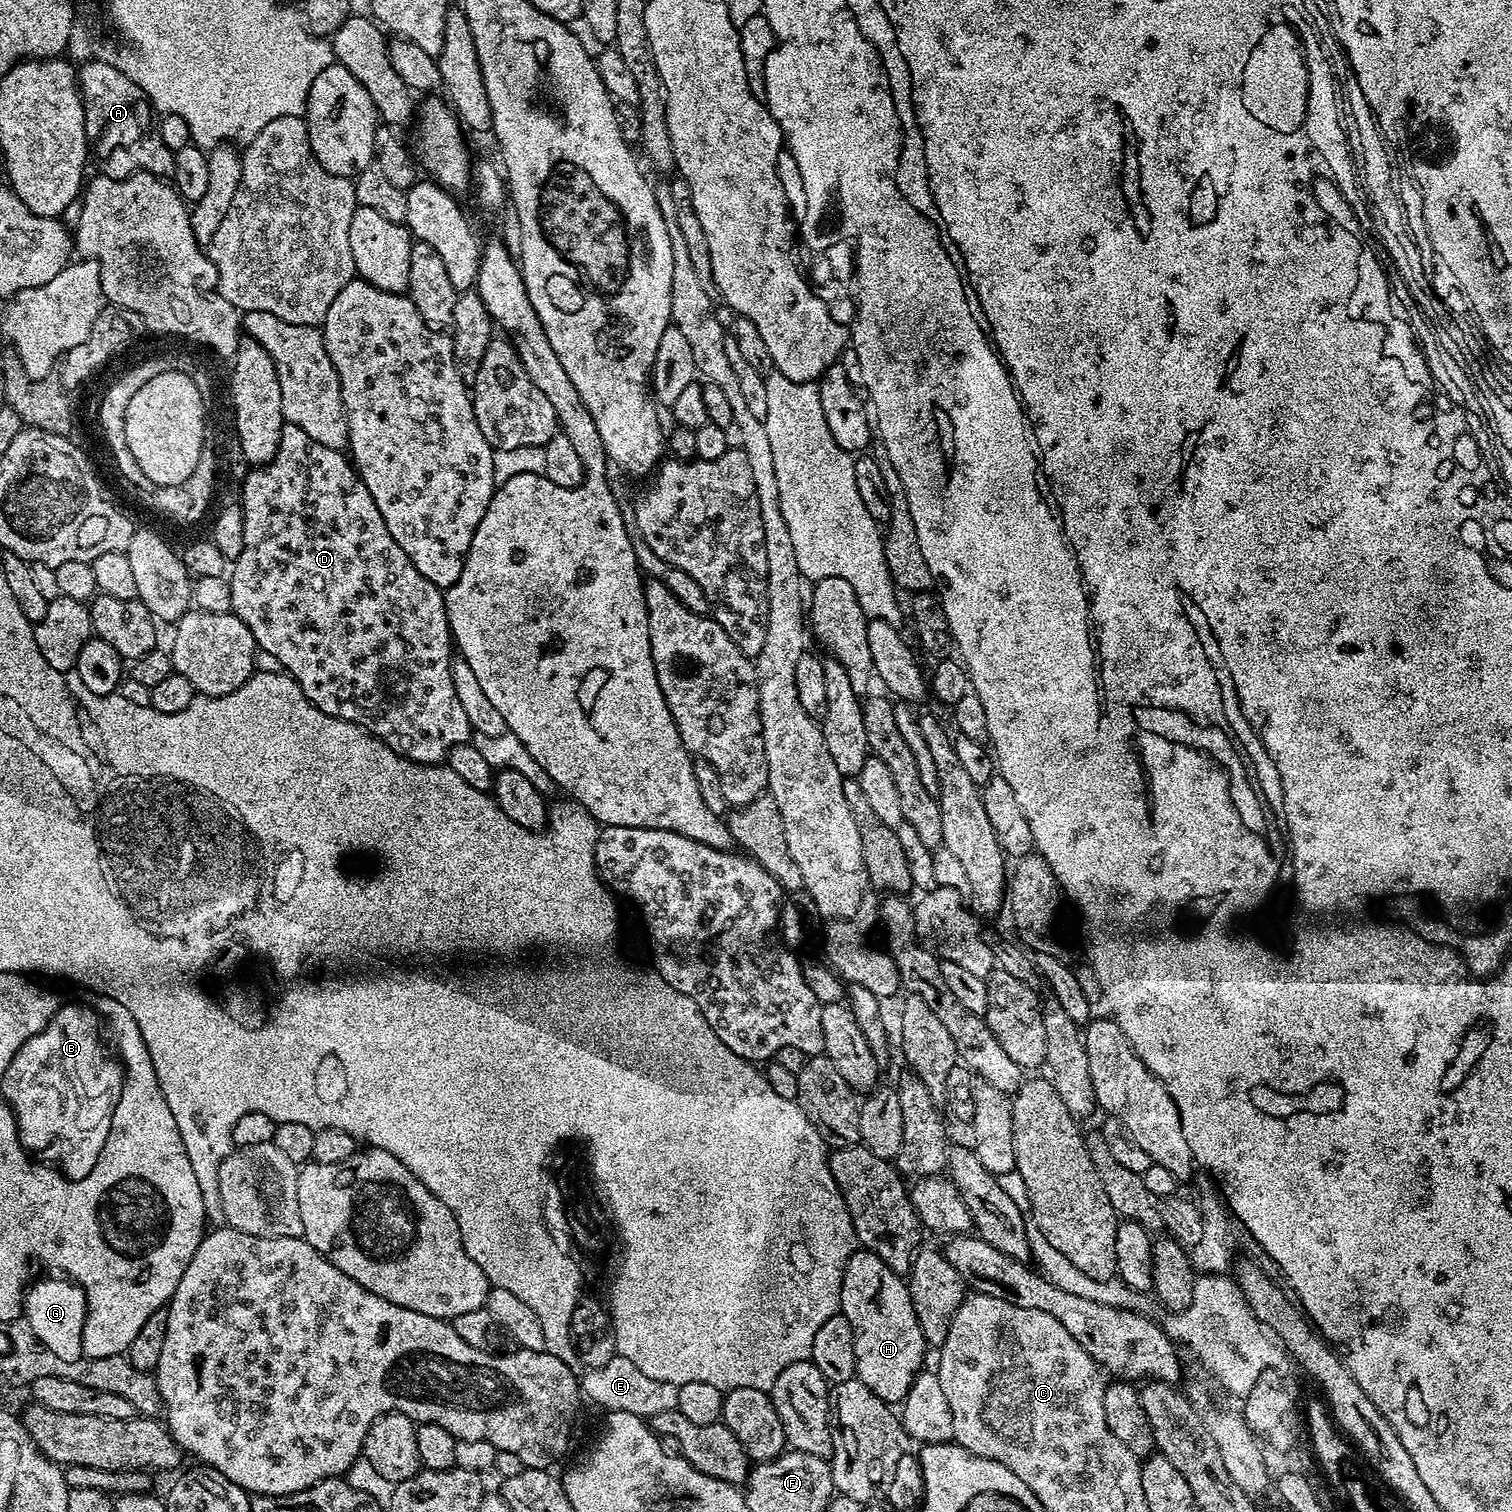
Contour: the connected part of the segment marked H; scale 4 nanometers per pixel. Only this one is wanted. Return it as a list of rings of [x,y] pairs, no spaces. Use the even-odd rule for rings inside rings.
[[[865,1250],[853,1252],[842,1274],[840,1312],[846,1322],[850,1322],[850,1330],[854,1330],[855,1379],[870,1386],[870,1390],[874,1390],[874,1394],[878,1394],[878,1398],[885,1400],[889,1406],[899,1405],[906,1398],[917,1374],[925,1367],[926,1351],[924,1335],[918,1326],[914,1306],[910,1302],[905,1277],[895,1273],[877,1254]]]

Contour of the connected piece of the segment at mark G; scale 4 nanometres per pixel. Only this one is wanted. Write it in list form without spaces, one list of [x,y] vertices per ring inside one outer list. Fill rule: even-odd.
[[[60,1277],[46,1278],[35,1282],[25,1291],[22,1309],[25,1323],[38,1341],[53,1351],[62,1362],[76,1362],[83,1359],[84,1330],[88,1300],[85,1292],[72,1281]]]

